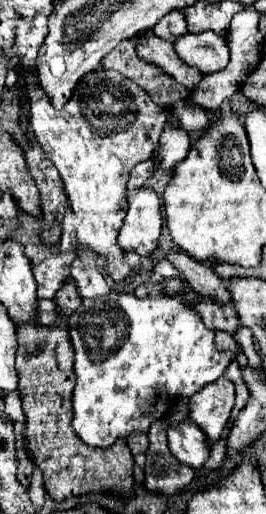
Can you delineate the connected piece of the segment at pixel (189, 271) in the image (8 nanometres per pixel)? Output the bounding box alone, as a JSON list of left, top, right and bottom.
[167,247,231,303]

